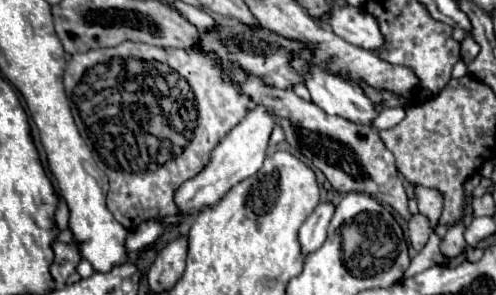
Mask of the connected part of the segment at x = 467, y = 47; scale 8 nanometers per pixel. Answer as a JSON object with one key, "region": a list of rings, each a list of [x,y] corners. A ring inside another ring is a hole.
{"region":[[[471,34],[461,42],[461,58],[463,58],[463,62],[465,64],[469,64],[475,56],[479,54],[479,46],[477,46],[477,42],[471,38]]]}

